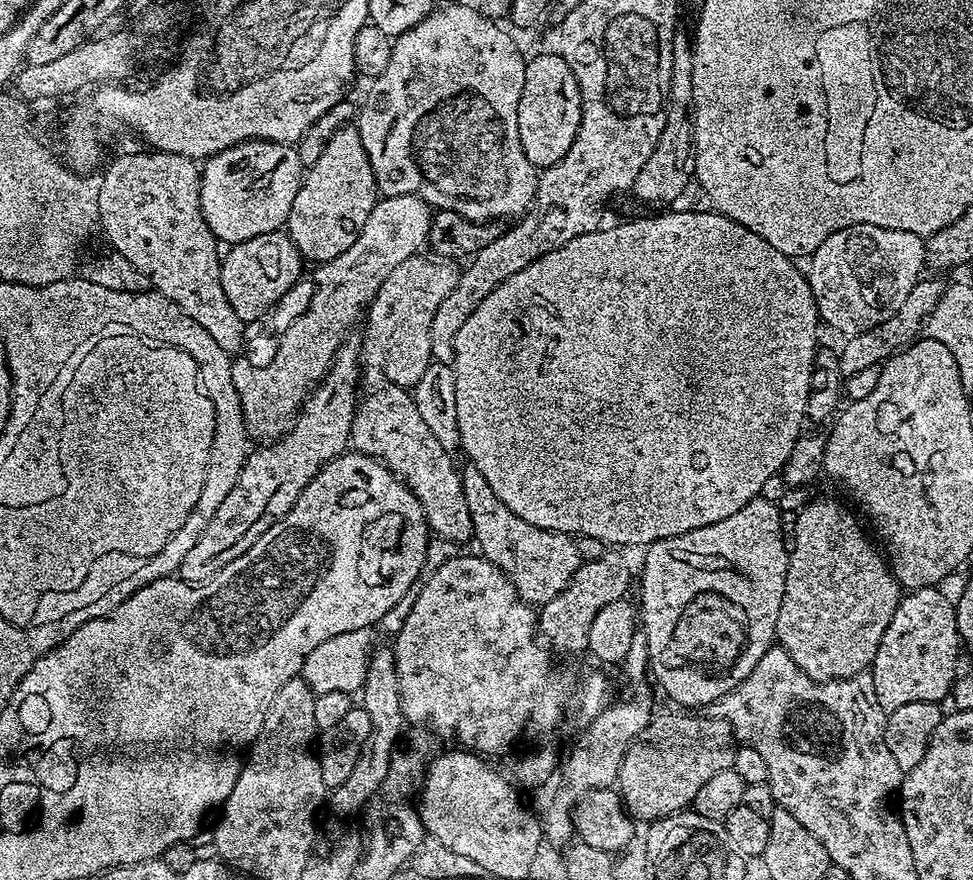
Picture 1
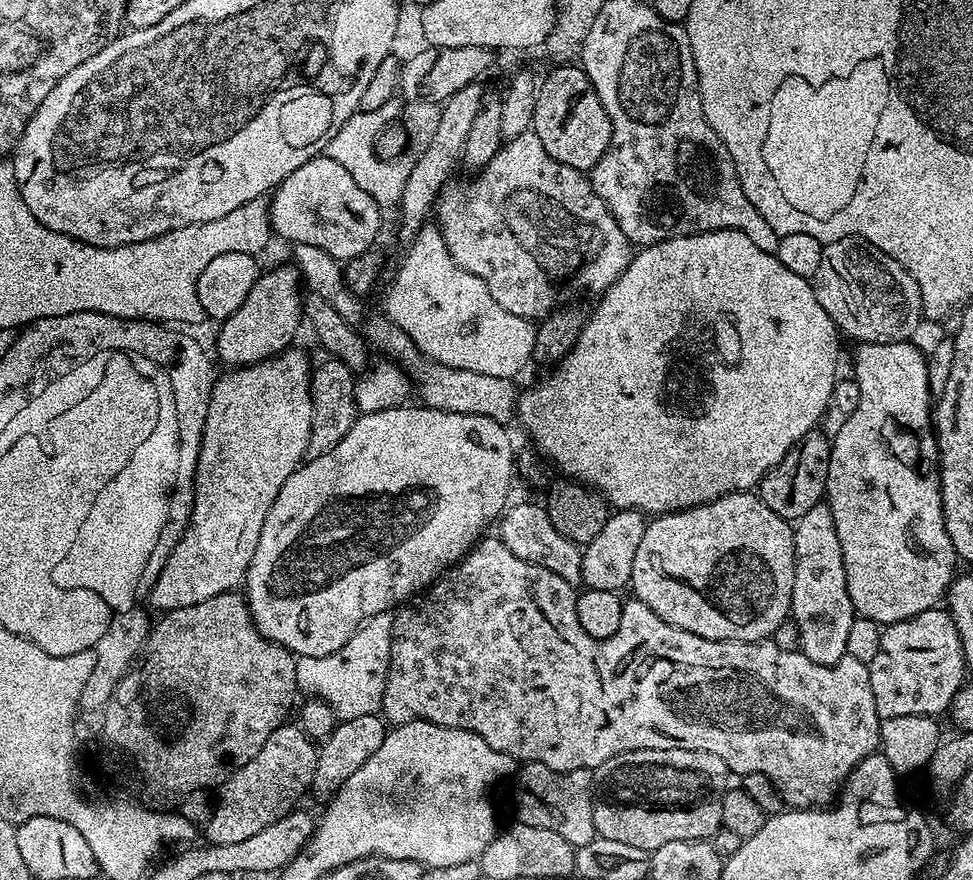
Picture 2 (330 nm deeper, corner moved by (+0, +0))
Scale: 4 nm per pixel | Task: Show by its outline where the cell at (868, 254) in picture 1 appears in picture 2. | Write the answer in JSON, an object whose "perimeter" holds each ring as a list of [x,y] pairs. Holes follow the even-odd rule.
{"perimeter":[[[847,236],[823,245],[814,287],[822,310],[830,314],[837,329],[845,337],[853,336],[853,341],[862,344],[908,340],[922,318],[918,282],[914,282],[890,254],[882,254],[878,246],[858,236]]]}

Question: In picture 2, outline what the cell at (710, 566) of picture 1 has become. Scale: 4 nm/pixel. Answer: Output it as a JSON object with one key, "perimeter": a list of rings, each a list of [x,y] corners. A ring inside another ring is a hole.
{"perimeter":[[[755,491],[735,492],[702,506],[681,508],[678,512],[666,512],[649,519],[645,523],[642,538],[638,542],[638,551],[634,554],[630,592],[635,599],[650,606],[650,610],[654,610],[654,614],[658,614],[658,618],[662,618],[690,634],[698,634],[702,638],[710,638],[711,640],[766,640],[773,635],[771,632],[779,630],[783,620],[789,619],[792,611],[795,565],[793,525],[778,514],[774,514],[774,510],[770,510],[770,506],[766,506],[766,502],[762,502]]]}

